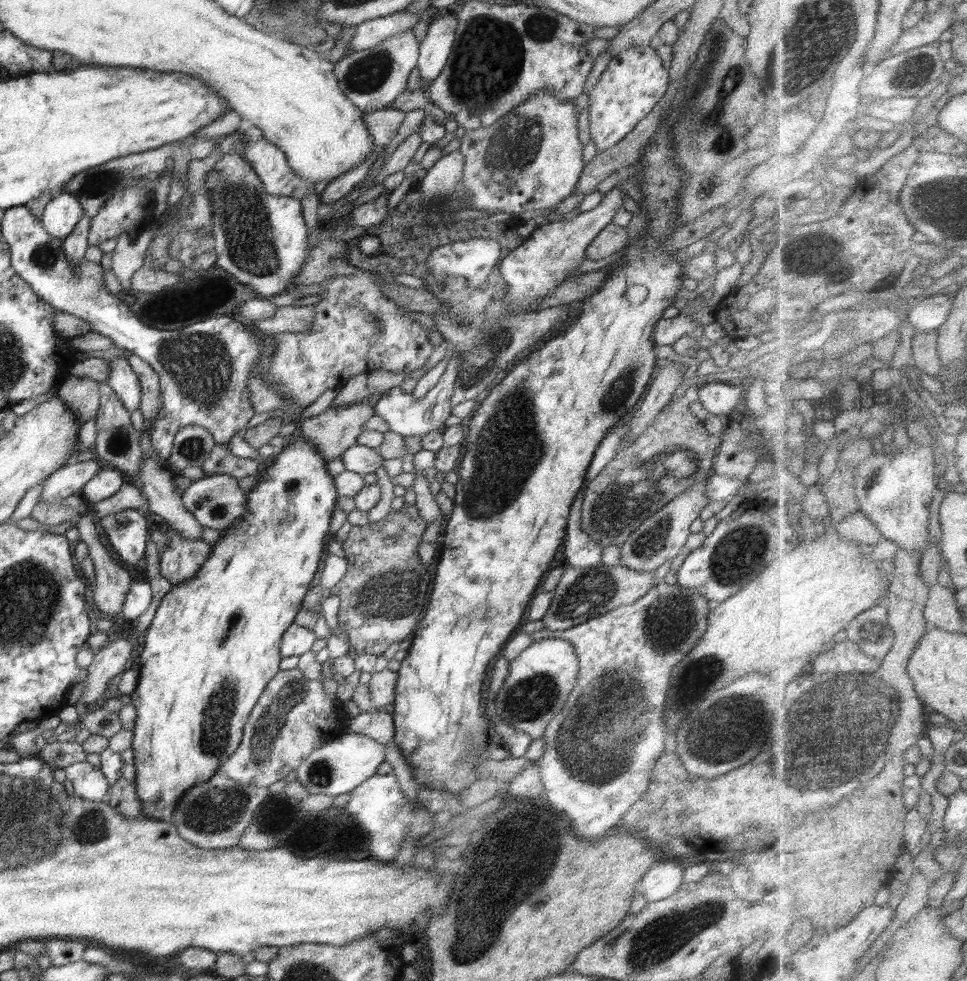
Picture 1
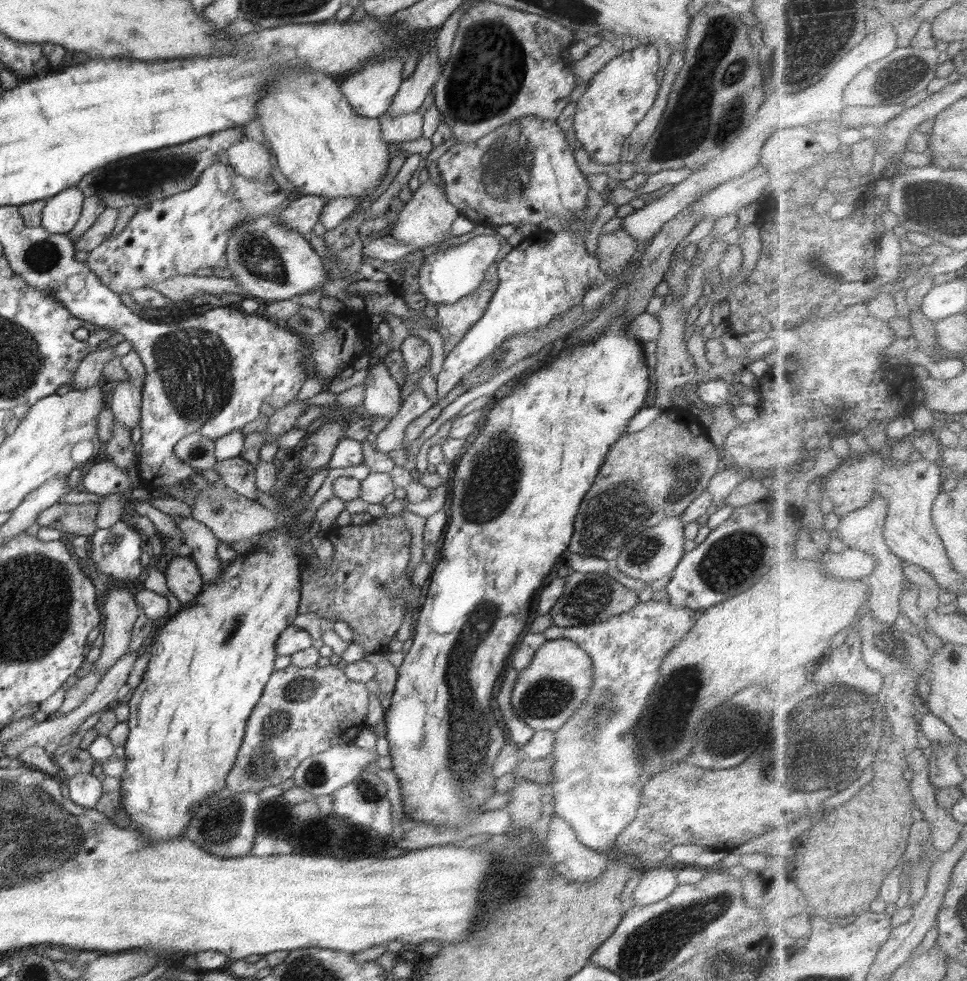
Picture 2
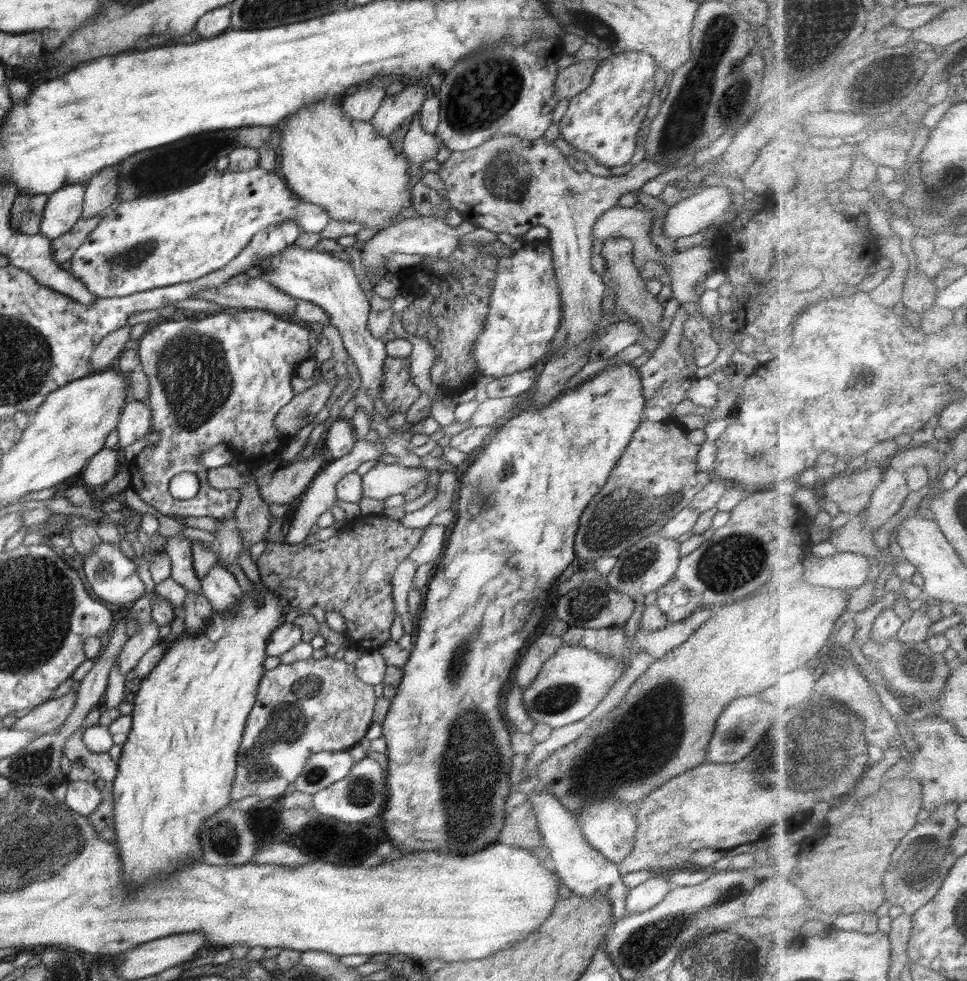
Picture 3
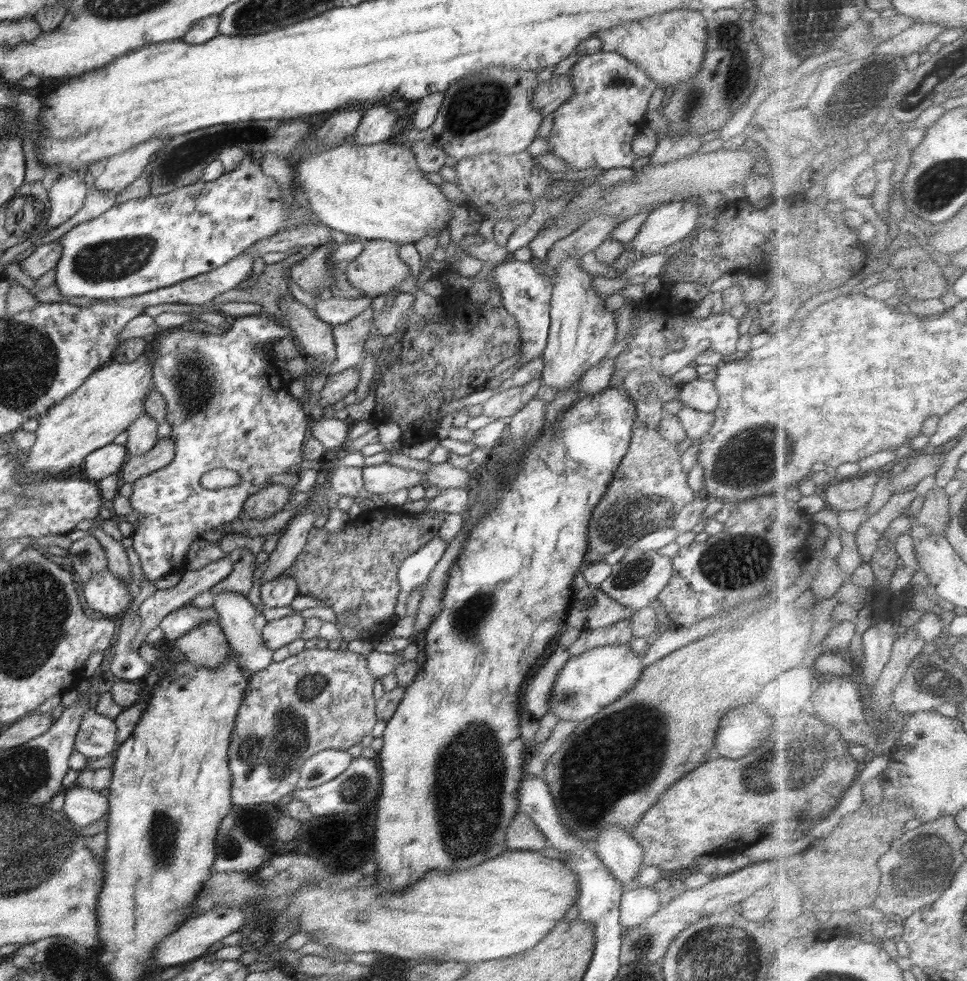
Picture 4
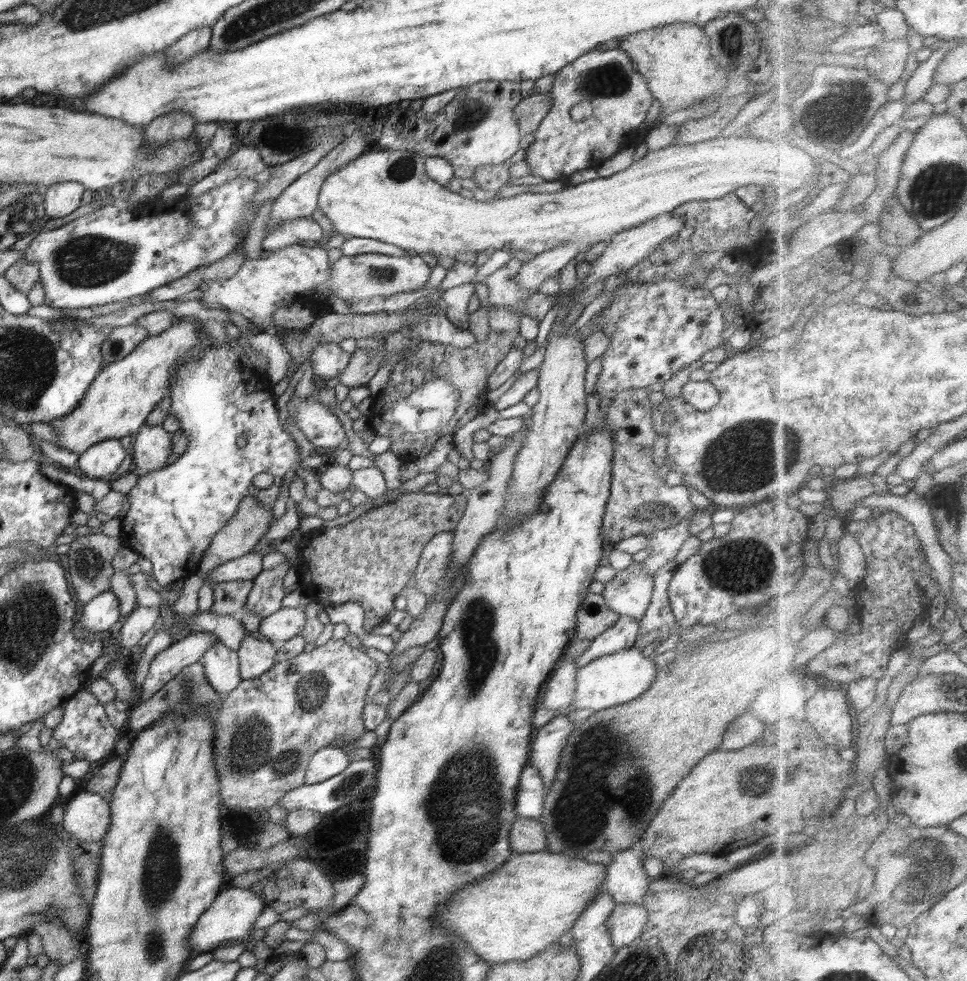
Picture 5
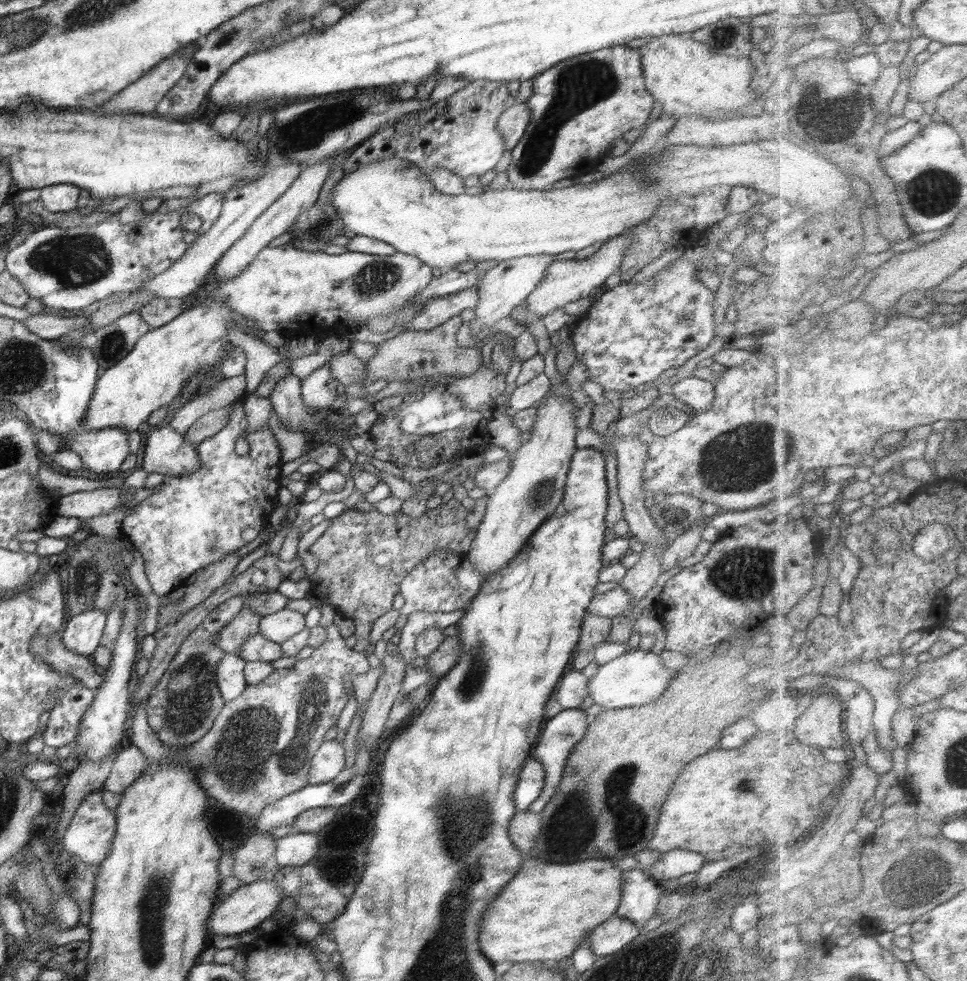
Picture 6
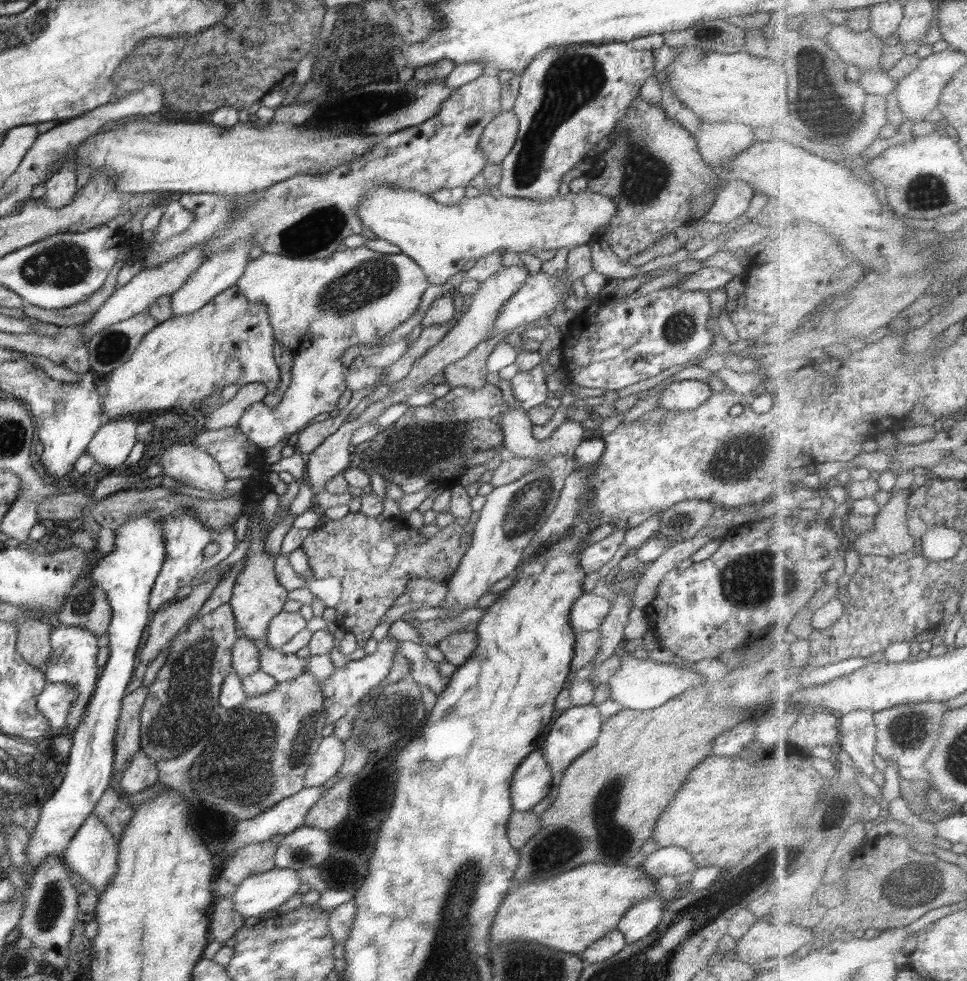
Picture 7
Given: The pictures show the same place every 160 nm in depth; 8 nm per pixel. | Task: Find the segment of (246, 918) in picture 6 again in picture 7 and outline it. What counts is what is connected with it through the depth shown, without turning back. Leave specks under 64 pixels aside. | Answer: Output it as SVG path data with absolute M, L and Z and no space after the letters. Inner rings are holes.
M274 867L268 872L245 878L237 884L231 899L235 911L244 918L261 918L264 913L274 914L276 909L298 892L300 884L297 871Z

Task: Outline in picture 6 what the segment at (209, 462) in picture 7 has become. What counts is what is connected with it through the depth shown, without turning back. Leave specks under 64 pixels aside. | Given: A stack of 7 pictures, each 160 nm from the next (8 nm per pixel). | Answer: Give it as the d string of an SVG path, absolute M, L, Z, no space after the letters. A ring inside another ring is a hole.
M170 425L145 428L140 453L140 470L164 476L188 476L200 467L195 445Z

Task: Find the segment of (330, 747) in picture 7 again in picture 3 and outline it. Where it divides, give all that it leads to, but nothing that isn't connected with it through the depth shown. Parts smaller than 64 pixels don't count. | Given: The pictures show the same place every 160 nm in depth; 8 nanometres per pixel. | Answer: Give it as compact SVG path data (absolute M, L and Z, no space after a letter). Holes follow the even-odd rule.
M349 751L318 752L304 765L301 774L294 782L296 791L316 794L332 786L350 774L354 760Z

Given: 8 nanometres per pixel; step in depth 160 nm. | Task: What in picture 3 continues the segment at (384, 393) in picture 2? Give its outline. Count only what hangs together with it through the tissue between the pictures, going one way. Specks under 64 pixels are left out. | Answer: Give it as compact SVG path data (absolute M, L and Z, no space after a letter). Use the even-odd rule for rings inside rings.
M294 245L267 258L264 263L255 264L254 268L258 265L265 268L261 278L270 282L272 286L276 286L284 294L289 294L298 301L312 302L328 314L332 326L335 326L342 335L344 348L358 368L358 374L361 376L360 387L366 390L365 393L372 400L375 400L372 395L379 398L383 381L383 364L389 359L385 343L368 330L367 319L371 308L362 291L352 261L341 260L327 252L302 250Z

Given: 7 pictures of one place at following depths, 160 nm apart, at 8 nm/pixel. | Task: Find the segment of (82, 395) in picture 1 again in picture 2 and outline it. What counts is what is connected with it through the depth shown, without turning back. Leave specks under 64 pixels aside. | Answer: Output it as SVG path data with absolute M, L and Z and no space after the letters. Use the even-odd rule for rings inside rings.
M107 347L103 350L94 350L88 353L81 360L69 387L84 390L105 382L103 376L104 366L114 357L115 352L112 347Z

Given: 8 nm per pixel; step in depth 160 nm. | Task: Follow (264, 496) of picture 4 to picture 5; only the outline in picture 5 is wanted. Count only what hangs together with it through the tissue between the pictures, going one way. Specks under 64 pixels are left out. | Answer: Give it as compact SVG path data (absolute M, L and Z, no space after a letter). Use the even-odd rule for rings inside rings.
M253 496L246 497L239 504L234 518L212 537L211 546L205 550L197 574L204 578L204 576L212 572L217 566L250 554L253 548L259 543L259 540L266 534L271 522L272 508L263 506Z

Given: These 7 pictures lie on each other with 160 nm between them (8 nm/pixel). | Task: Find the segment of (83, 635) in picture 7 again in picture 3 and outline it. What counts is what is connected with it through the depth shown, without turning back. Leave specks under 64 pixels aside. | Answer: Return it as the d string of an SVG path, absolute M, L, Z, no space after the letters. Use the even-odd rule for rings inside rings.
M103 542L99 544L97 550L93 550L85 560L83 568L86 574L86 582L90 584L90 590L98 596L99 601L119 604L120 607L128 607L145 593L147 581L142 573L138 573L136 565L128 559L120 550L119 544Z

